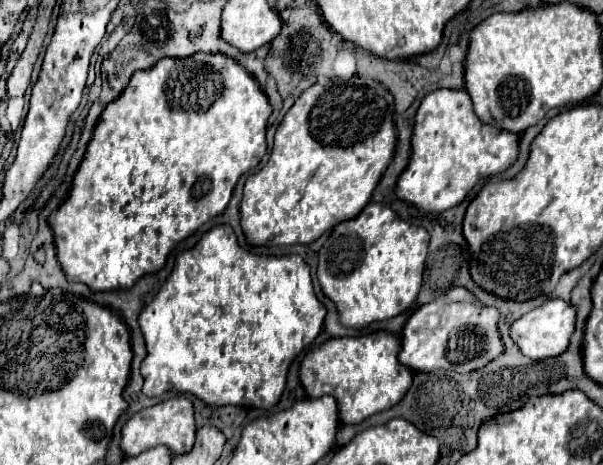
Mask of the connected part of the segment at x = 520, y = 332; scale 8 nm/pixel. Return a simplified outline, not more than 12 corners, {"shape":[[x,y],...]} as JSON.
{"shape":[[550,299],[510,325],[526,357],[556,357],[570,343],[576,313]]}

